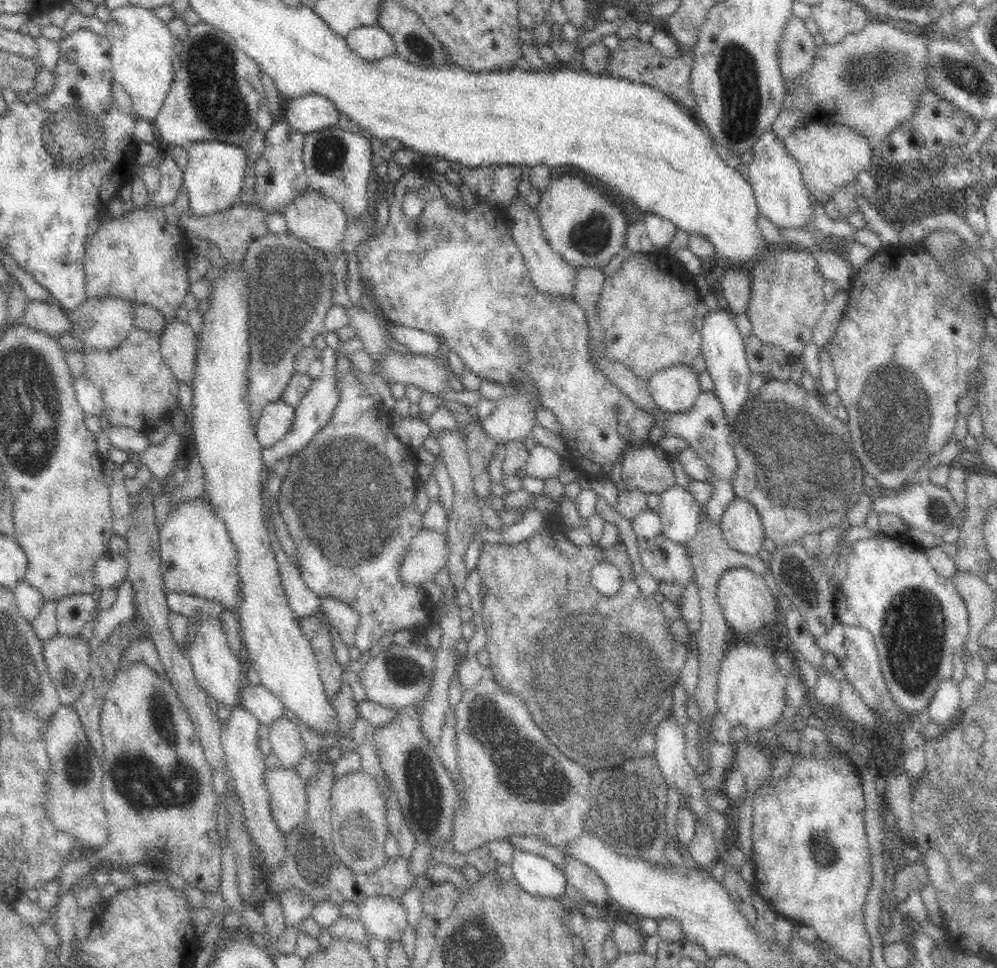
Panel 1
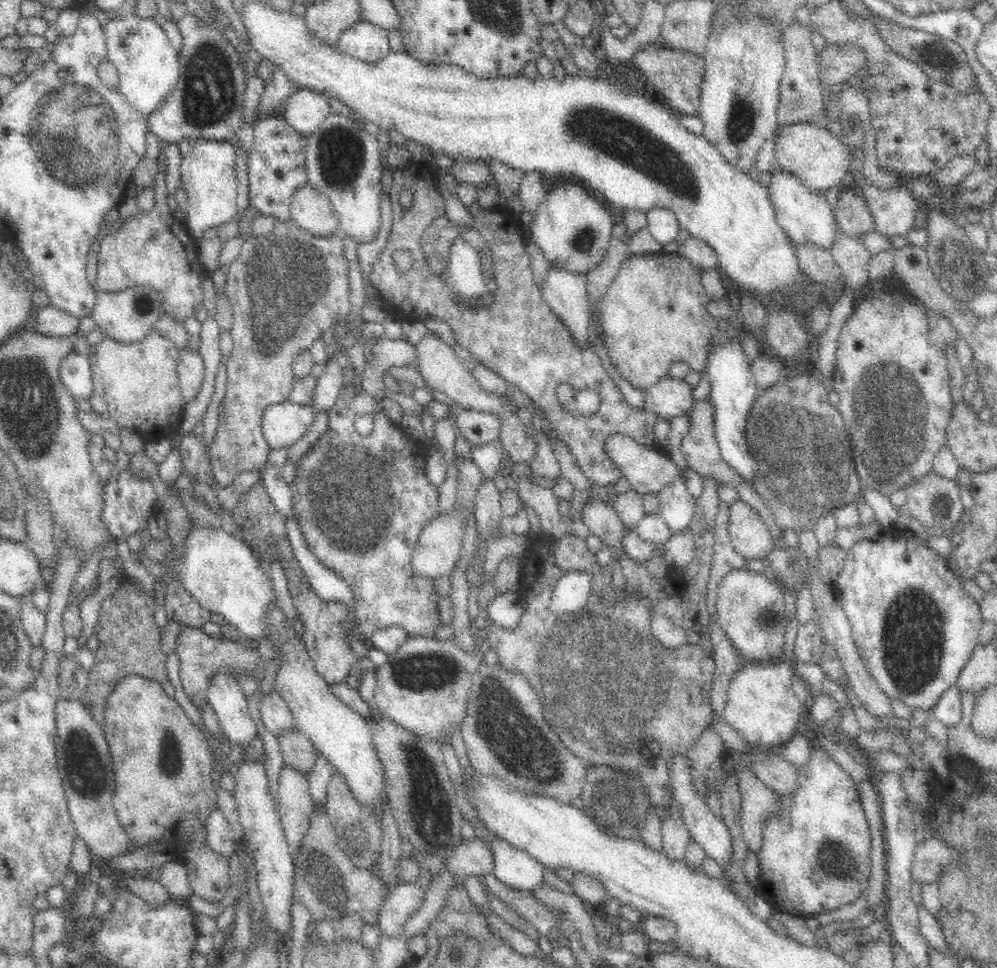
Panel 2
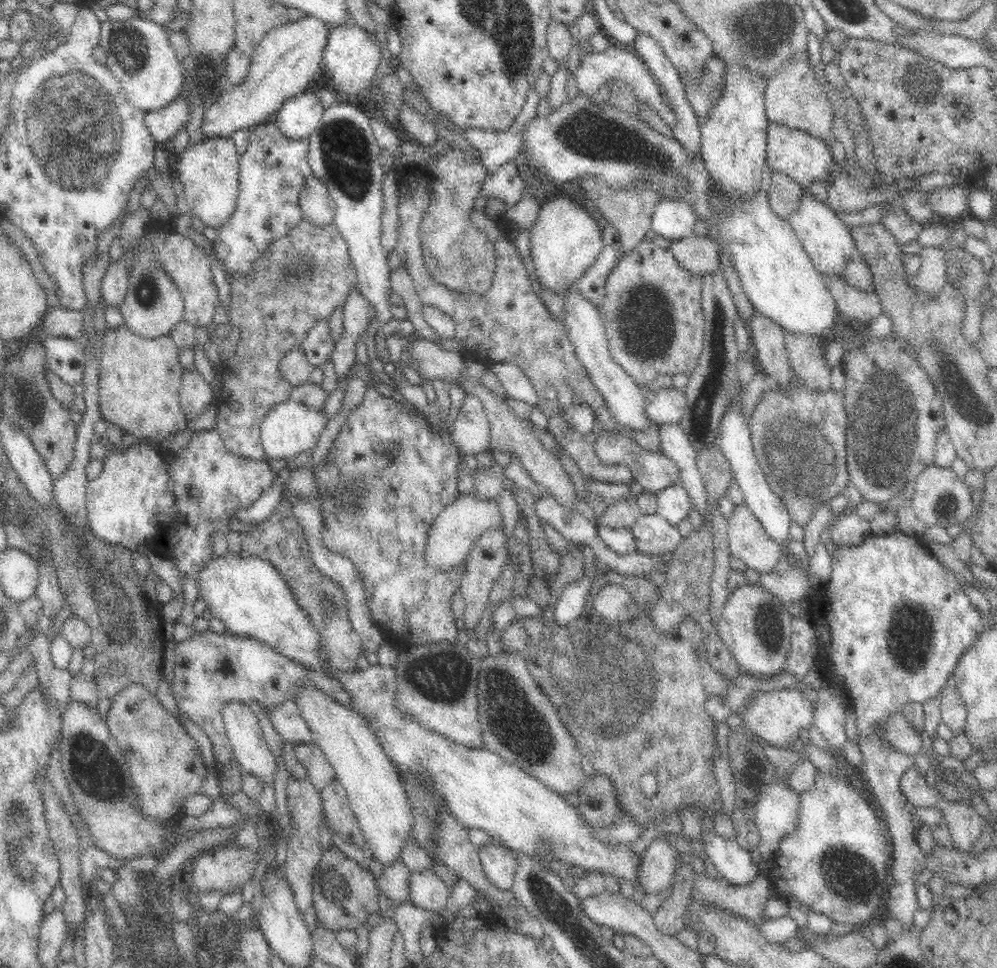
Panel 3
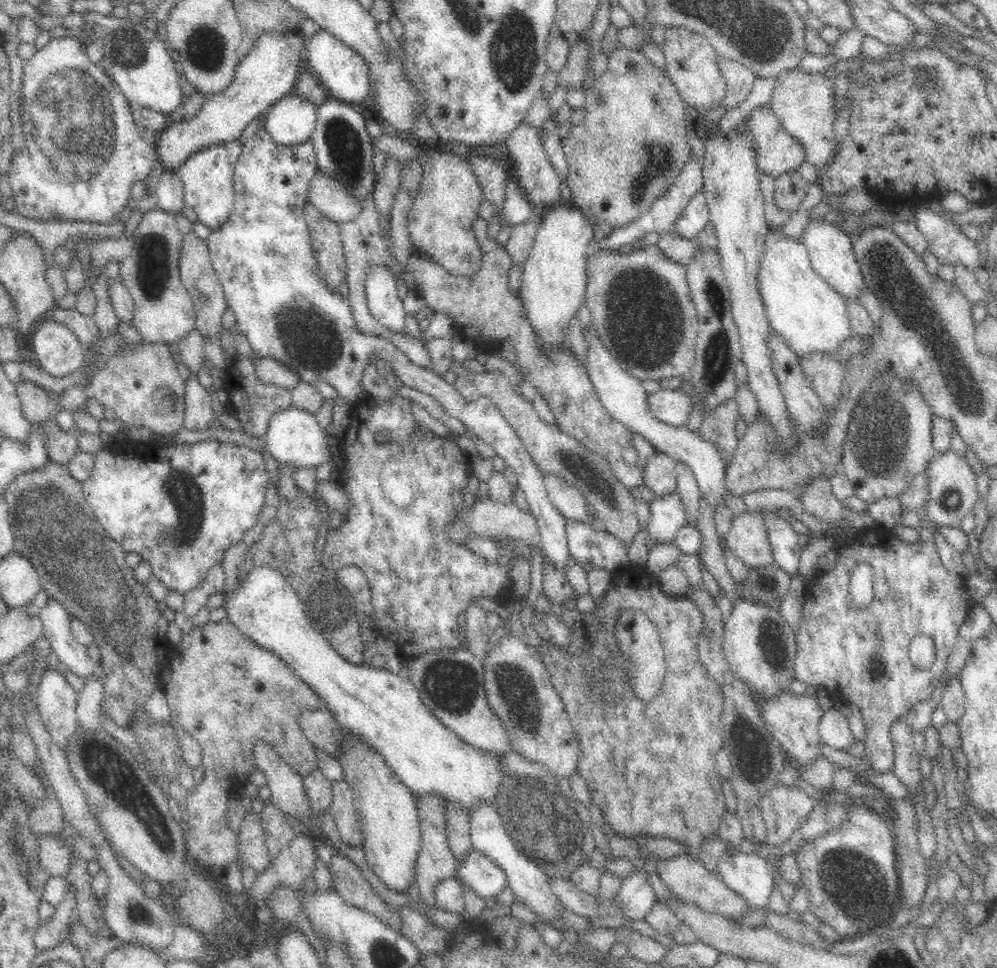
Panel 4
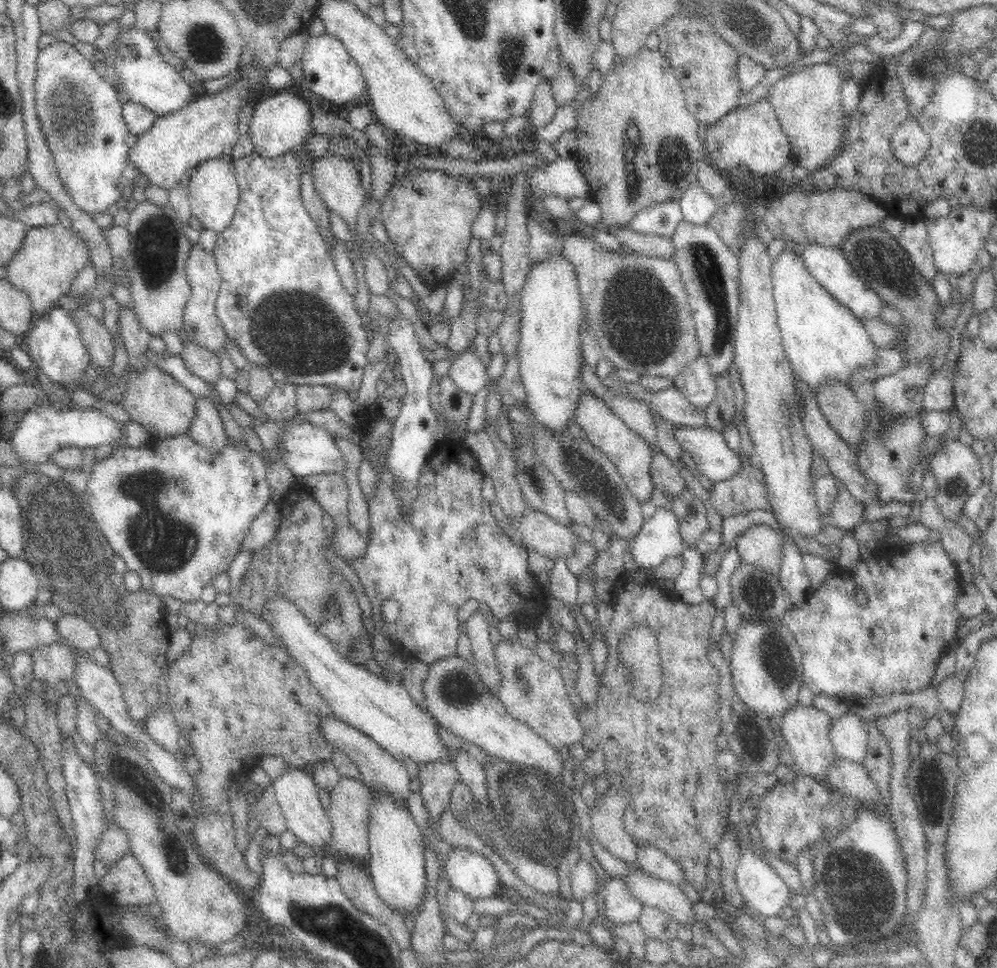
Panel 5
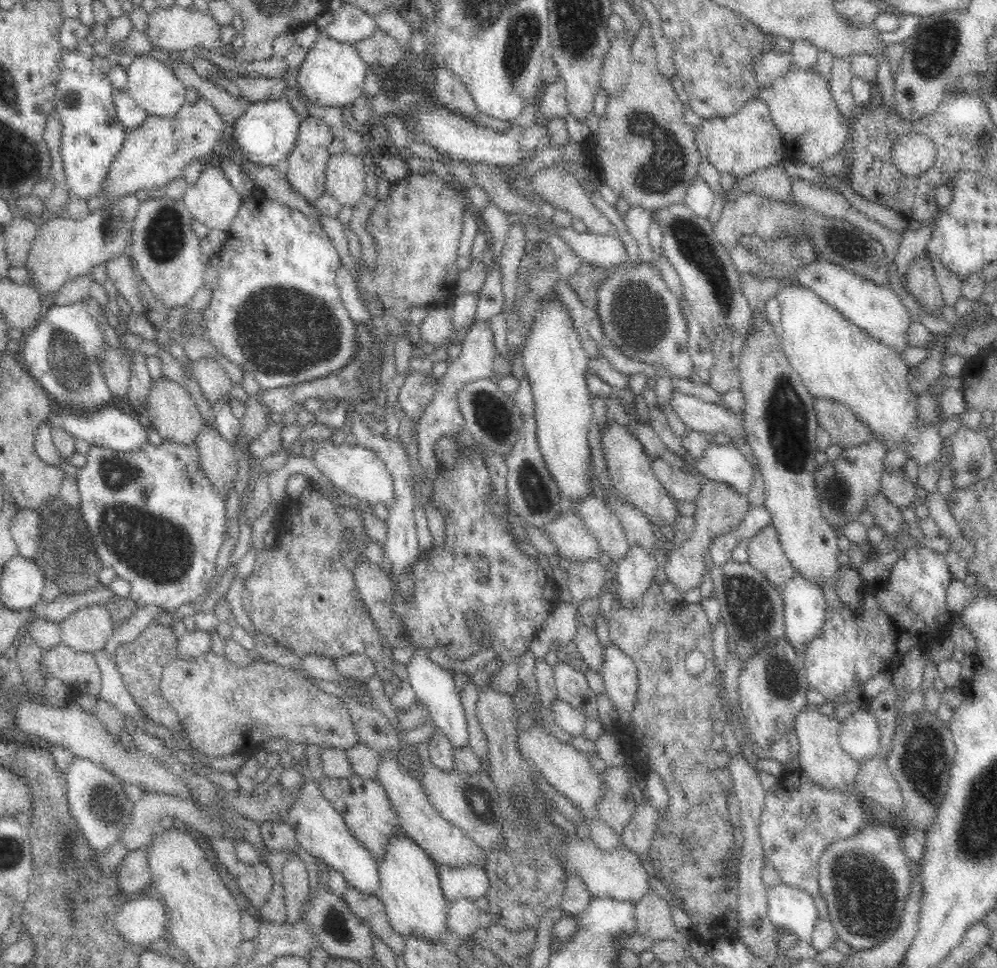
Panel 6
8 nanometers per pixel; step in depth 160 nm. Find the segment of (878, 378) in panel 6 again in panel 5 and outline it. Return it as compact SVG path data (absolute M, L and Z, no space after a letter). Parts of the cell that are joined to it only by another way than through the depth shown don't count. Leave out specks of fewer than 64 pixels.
M794 249L780 251L771 262L772 296L776 311L777 325L781 334L784 353L791 365L794 376L802 377L812 391L828 380L849 383L852 372L863 365L877 363L877 346L870 340L864 325L854 313L832 296L809 272L804 259Z

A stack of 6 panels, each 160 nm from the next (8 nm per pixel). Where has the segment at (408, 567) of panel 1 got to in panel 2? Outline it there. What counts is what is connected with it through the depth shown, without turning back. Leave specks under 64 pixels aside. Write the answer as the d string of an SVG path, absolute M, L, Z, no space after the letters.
M453 509L446 516L434 517L422 529L410 560L414 575L435 579L452 572L460 556L464 532L462 517Z

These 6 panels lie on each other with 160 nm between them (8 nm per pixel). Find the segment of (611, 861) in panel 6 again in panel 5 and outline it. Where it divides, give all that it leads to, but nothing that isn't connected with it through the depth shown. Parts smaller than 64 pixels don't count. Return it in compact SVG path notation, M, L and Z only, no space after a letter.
M644 871L638 874L630 872L625 880L632 895L642 901L642 905L662 910L681 926L684 924L707 926L704 922L697 920L693 910L694 904L678 886L649 876Z

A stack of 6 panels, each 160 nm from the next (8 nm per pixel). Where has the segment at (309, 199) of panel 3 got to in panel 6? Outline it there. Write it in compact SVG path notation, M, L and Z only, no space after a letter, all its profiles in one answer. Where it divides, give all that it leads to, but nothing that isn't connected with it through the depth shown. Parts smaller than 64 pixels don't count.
M348 151L328 158L324 178L325 190L341 207L354 207L365 195L364 162Z

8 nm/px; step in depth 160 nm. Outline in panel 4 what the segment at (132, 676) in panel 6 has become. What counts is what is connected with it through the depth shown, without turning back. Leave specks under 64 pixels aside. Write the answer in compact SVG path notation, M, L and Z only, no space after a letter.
M48 462L46 466L39 468L38 471L31 471L30 474L18 475L8 485L3 499L6 502L8 508L8 520L14 533L13 550L16 553L20 553L26 557L36 569L37 575L40 577L42 589L48 596L55 598L63 604L63 607L67 610L67 613L74 619L80 619L87 625L90 625L91 633L93 634L93 643L98 645L101 653L100 669L102 672L104 695L100 703L101 710L106 713L116 724L126 729L128 724L128 718L132 716L134 710L138 710L144 703L150 698L153 693L153 689L162 687L162 672L166 666L170 664L172 657L173 646L170 643L168 636L166 636L166 630L168 626L168 620L163 613L158 609L158 604L154 597L150 595L145 583L140 583L134 576L134 568L129 567L125 563L126 551L121 544L118 544L115 540L108 538L108 535L104 534L102 528L99 528L98 521L93 516L93 511L86 501L83 486L79 483L68 470L67 465L61 465Z

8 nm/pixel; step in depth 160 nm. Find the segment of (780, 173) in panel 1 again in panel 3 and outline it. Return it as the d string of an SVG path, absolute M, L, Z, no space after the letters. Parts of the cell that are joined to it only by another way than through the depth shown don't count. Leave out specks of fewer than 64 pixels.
M805 191L800 196L798 208L788 216L787 220L791 224L792 229L794 229L800 245L811 258L816 270L824 274L841 276L842 270L846 266L846 260L850 258L850 254L856 248L849 228L838 219L836 211L832 210L828 203L816 200L813 194Z

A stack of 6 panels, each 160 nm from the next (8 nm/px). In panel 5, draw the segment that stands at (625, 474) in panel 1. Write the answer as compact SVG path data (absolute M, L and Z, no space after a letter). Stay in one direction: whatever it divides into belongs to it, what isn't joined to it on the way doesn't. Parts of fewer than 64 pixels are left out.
M653 454L651 462L651 479L656 490L660 490L668 501L676 499L687 484L680 476L680 470L675 467L666 455Z

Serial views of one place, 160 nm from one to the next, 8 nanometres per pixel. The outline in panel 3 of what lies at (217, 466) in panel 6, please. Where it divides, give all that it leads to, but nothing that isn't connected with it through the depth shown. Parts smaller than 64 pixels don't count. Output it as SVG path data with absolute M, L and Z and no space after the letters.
M184 368L180 380L179 402L189 422L207 408L213 390L196 368Z

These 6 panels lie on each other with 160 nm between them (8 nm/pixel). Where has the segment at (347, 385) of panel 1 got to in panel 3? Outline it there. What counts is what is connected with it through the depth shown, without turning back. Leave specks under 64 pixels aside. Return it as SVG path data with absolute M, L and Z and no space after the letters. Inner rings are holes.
M368 389L361 404L347 417L337 438L326 453L326 458L312 467L312 475L316 481L315 499L319 502L322 516L320 536L324 546L332 553L344 556L355 566L363 582L366 604L372 620L380 624L382 630L400 634L404 629L404 638L396 638L394 644L424 645L426 643L456 642L455 615L450 611L450 598L460 586L460 578L464 574L464 563L448 572L434 572L426 567L424 561L424 544L429 528L448 504L458 498L456 488L458 451L453 448L448 435L441 438L431 430L426 418L411 420L407 418L397 403L391 398L383 398L374 390ZM388 490L406 490L410 492L408 504L398 506L390 504L384 496ZM380 508L392 508L396 526L380 528L380 514L372 520L366 514L380 512Z

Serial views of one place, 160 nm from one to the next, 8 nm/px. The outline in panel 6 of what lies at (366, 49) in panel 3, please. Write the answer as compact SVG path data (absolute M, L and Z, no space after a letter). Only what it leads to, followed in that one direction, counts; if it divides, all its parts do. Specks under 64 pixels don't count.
M319 34L296 74L296 84L310 103L318 106L340 107L351 105L360 95L367 75L368 65L352 43L344 43Z

